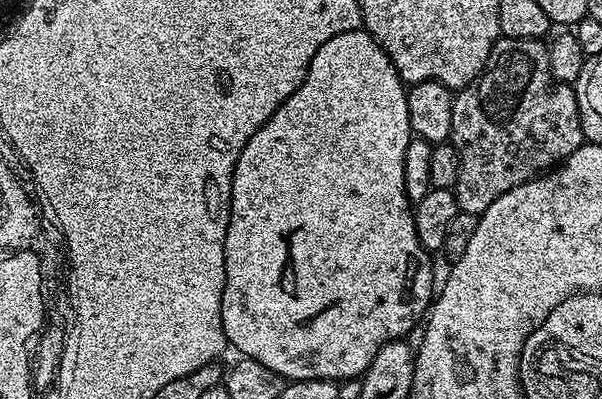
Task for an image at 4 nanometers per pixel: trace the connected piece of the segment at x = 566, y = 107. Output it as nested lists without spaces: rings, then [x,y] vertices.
[[[500,38],[479,77],[455,95],[449,142],[459,154],[459,172],[453,190],[460,211],[476,217],[482,215],[501,193],[509,193],[509,189],[554,168],[583,146],[585,140],[575,88],[553,78],[550,56],[548,44],[543,39]]]

